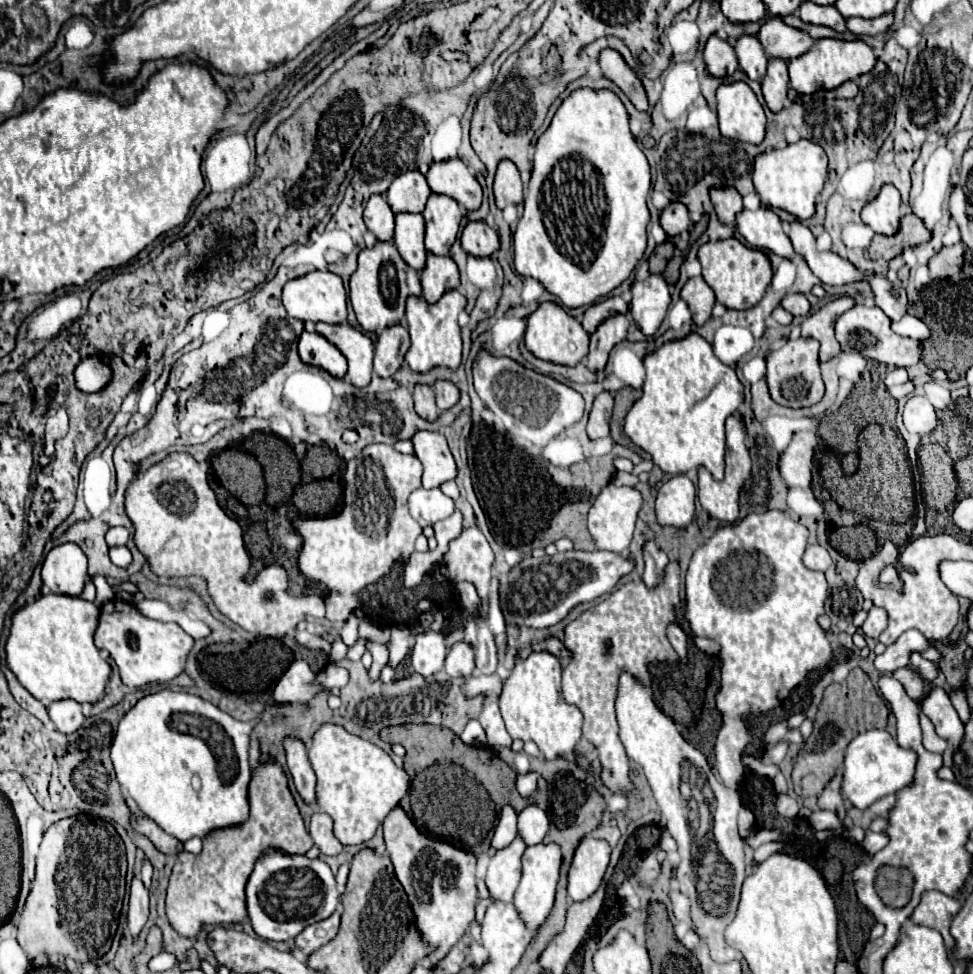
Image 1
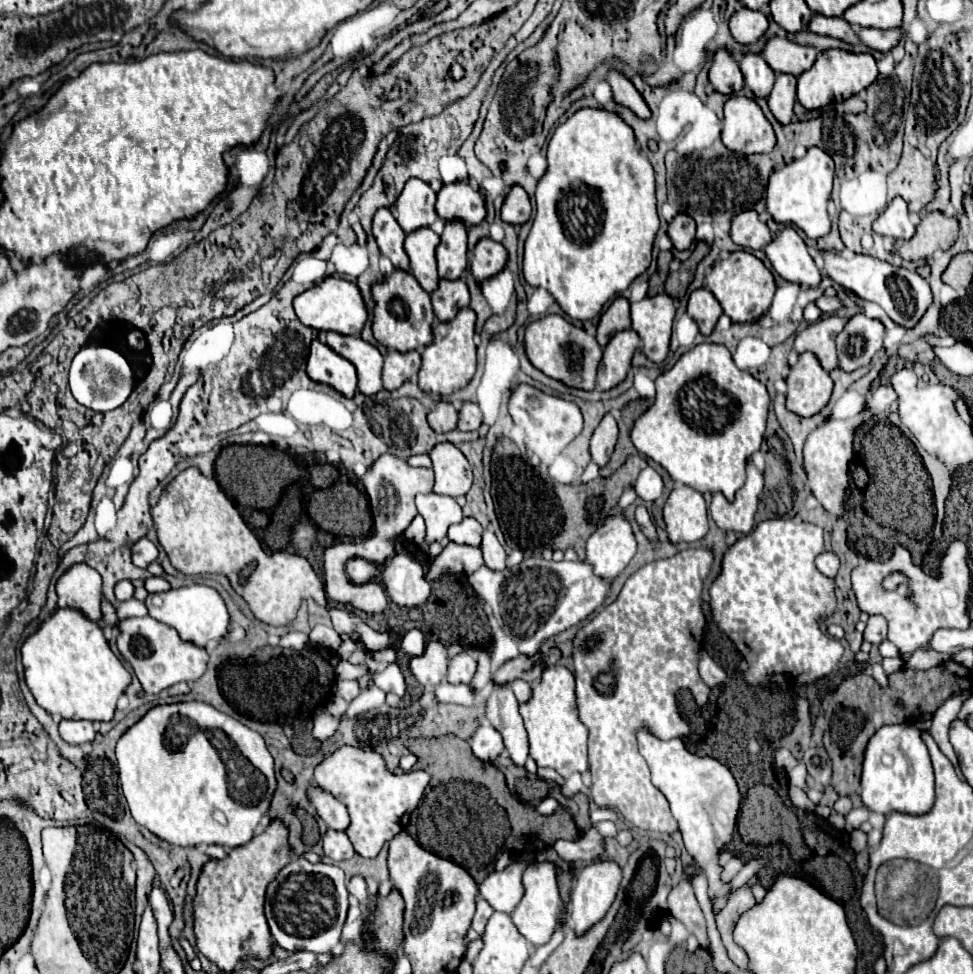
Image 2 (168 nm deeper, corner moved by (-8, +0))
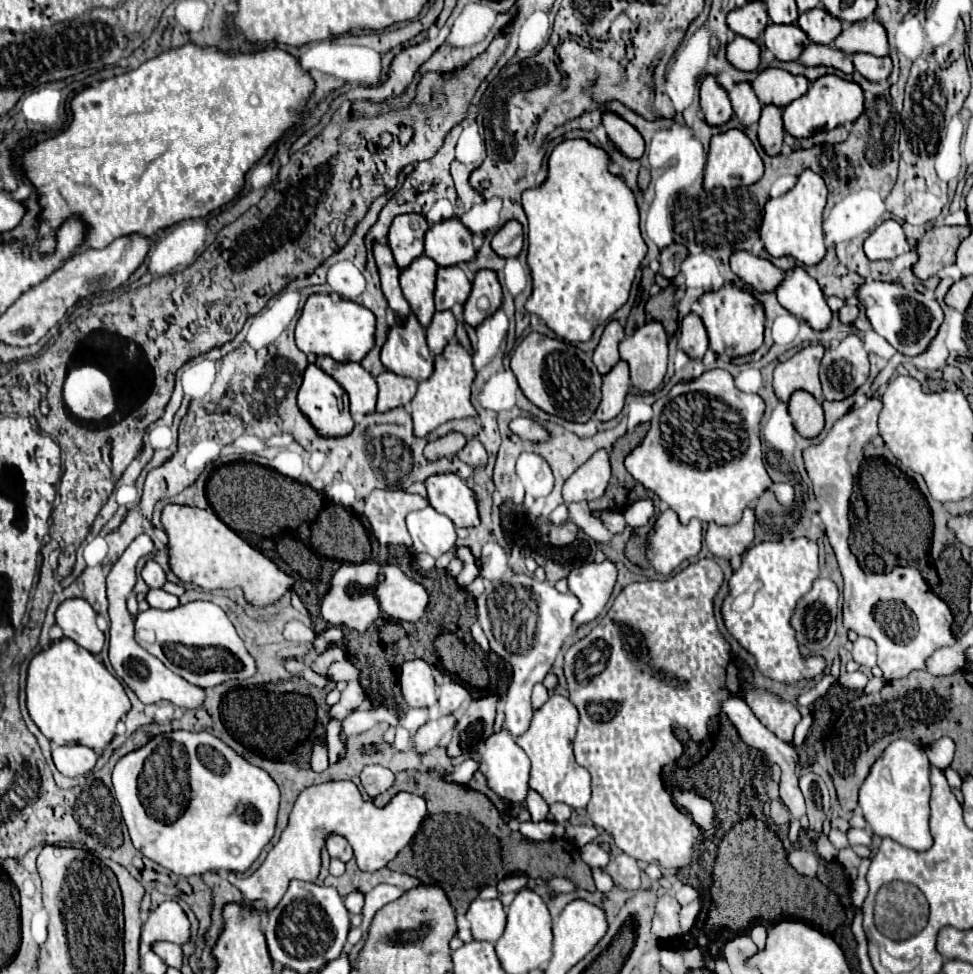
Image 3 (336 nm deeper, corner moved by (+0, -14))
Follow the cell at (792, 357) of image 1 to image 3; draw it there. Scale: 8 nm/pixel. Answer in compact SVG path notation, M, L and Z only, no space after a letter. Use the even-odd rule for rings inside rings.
M798 390L792 394L788 402L788 412L794 420L796 430L804 438L816 438L824 428L824 412L822 406L816 402L816 398L804 390Z

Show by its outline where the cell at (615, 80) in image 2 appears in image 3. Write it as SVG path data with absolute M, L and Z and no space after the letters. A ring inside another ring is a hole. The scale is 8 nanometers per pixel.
M604 114L602 120L608 138L618 146L618 150L630 158L630 160L638 160L644 154L644 140L638 134L638 130L634 126L630 126L626 120L622 120L616 114Z

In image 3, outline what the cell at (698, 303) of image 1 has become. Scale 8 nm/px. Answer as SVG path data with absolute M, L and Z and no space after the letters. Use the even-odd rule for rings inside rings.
M688 314L682 324L680 324L680 338L678 338L678 348L688 354L690 358L704 358L708 350L708 336L706 328L696 314Z

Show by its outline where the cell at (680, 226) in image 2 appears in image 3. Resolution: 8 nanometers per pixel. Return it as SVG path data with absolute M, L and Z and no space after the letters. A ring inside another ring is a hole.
M672 244L668 248L662 250L660 254L660 274L668 280L672 280L678 272L680 272L680 264L684 262L684 258L688 256L688 250L680 244Z

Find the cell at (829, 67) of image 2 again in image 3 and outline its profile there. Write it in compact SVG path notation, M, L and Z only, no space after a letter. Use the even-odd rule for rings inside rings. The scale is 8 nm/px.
M834 74L822 76L810 84L808 92L796 102L784 108L784 132L794 138L808 138L820 130L834 130L836 126L844 126L846 122L854 122L864 112L864 94L856 82L842 80Z

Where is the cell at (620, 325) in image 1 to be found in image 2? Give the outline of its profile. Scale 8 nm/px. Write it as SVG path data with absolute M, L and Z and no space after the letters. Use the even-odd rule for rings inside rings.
M632 328L624 332L616 332L616 336L612 336L612 340L604 348L602 362L598 368L596 384L600 390L610 390L612 386L616 386L626 378L630 360L638 346L640 346L640 336L636 336Z

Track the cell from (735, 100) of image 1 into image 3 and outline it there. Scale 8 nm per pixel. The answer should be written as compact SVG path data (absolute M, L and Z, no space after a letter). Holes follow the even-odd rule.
M728 130L724 134L712 136L710 140L710 150L708 150L708 160L704 168L704 180L702 188L714 190L714 188L736 188L736 186L752 186L756 184L764 174L764 164L750 142L750 138L742 130Z

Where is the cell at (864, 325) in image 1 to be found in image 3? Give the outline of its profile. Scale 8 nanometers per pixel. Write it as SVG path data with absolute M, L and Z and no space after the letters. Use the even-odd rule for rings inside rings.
M848 336L836 350L826 350L820 362L824 398L834 402L852 396L868 380L868 372L870 362L862 340Z

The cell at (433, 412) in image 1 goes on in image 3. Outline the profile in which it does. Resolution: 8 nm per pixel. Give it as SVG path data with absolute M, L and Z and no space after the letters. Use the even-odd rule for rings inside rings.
M450 432L448 436L430 442L424 450L424 456L428 460L438 460L444 456L456 456L464 446L466 446L466 438L458 432Z

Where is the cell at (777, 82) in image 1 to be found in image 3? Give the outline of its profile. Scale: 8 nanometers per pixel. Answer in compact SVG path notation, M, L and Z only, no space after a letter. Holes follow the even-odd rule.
M764 106L758 122L758 140L768 156L778 156L782 150L782 110L778 106Z

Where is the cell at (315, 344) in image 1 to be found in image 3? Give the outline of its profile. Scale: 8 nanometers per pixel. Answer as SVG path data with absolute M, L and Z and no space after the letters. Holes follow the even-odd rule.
M316 364L308 366L304 372L304 382L298 392L298 408L322 438L342 438L354 428L354 420L348 410L348 394L344 394L344 388L332 376L324 374L324 370L320 370Z

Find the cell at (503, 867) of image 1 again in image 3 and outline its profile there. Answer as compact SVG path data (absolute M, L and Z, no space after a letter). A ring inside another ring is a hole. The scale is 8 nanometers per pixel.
M474 900L466 912L472 938L478 942L496 942L506 926L506 910L498 900Z

